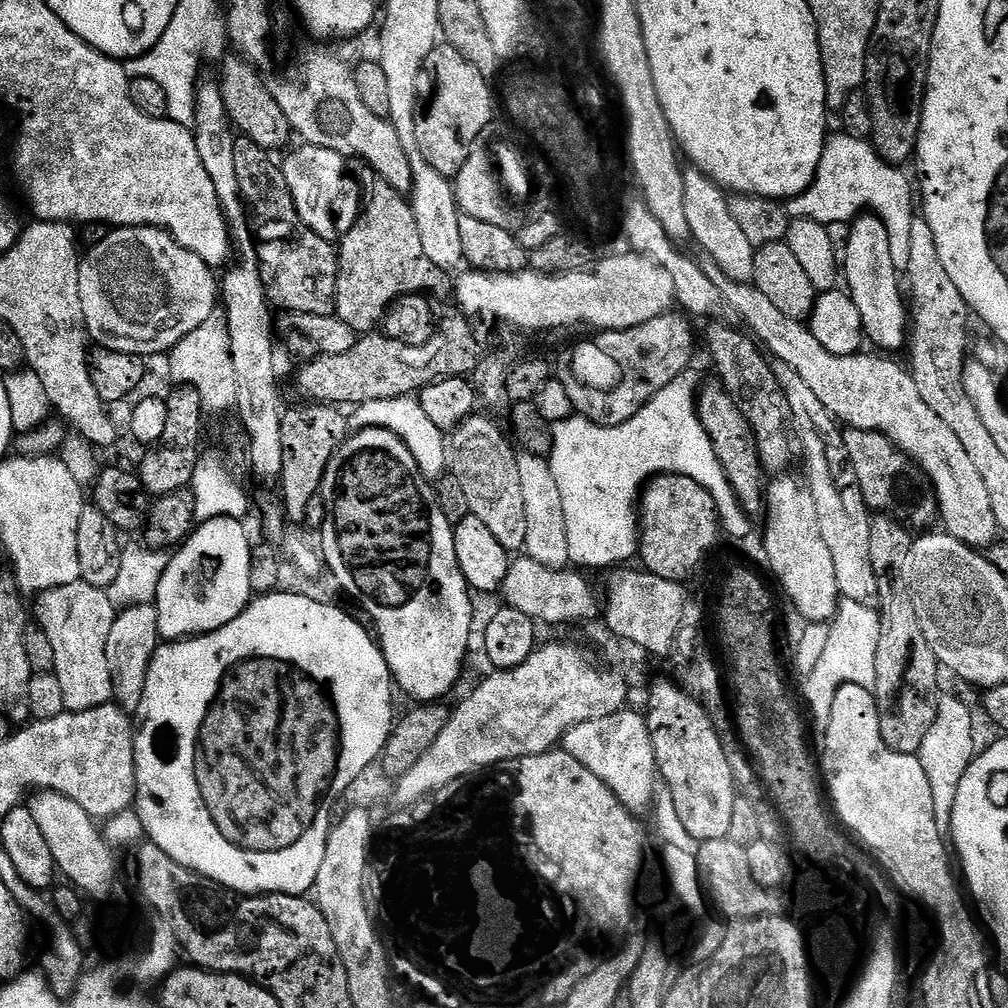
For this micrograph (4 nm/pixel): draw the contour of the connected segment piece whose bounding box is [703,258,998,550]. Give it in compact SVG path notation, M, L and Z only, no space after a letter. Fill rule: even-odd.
M705 259L703 261L704 273L714 286L718 286L722 296L726 298L732 307L733 313L738 317L742 316L747 325L745 327L755 336L755 339L774 357L787 362L787 364L801 375L803 381L809 385L813 393L817 395L822 404L833 415L839 423L845 427L870 430L871 432L881 432L890 438L906 455L911 457L920 466L921 472L930 481L934 489L936 503L938 505L938 516L944 525L943 531L949 536L958 538L963 544L969 544L977 550L984 550L997 539L998 525L994 518L994 506L990 506L990 490L986 490L986 482L982 482L982 474L978 474L978 466L970 459L970 454L962 447L962 442L958 442L958 434L922 402L922 394L918 394L918 384L914 382L911 371L898 363L892 361L888 356L880 354L866 354L859 352L854 355L838 356L828 352L821 342L816 339L809 327L794 318L786 318L762 290L756 288L755 283L735 280L730 278L718 266L718 262Z

